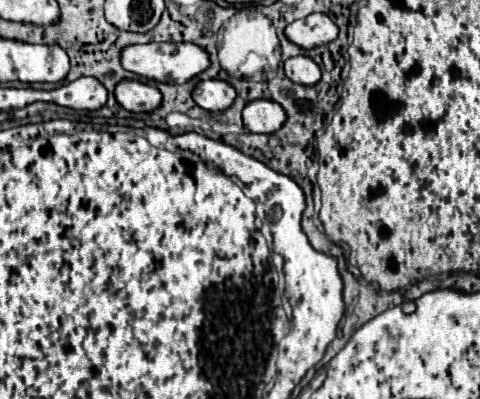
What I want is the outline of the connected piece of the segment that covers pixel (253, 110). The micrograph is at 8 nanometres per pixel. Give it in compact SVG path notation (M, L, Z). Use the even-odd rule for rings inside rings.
M253 100L243 108L243 122L249 132L277 132L285 122L285 110L273 100Z

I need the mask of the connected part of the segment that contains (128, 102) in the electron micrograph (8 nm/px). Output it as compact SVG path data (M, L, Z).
M121 80L115 86L115 98L129 112L151 112L161 102L161 92L153 84L139 80Z

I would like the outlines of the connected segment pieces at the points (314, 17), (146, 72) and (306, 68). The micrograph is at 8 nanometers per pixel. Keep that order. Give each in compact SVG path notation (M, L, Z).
M309 14L291 22L285 28L285 36L301 48L315 48L337 38L337 24L327 14Z
M149 42L149 44L131 44L121 48L121 64L125 70L145 76L155 82L169 82L169 84L183 84L189 78L201 74L209 66L209 56L195 44L187 42Z
M293 56L285 60L285 74L295 84L303 84L303 86L313 86L321 78L319 66L309 56Z

